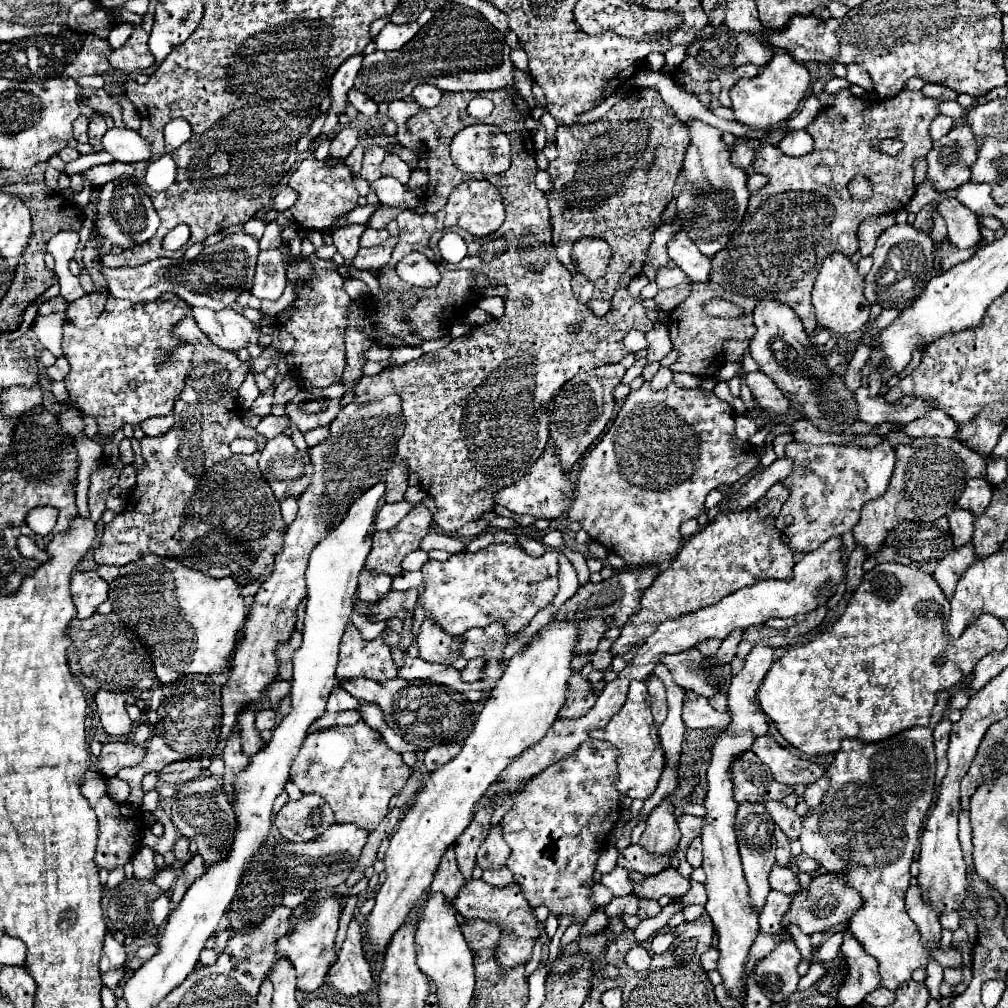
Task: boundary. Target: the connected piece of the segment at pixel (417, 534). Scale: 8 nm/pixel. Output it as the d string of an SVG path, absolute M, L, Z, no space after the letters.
M422 503L414 505L398 527L374 535L374 545L364 567L368 571L386 573L392 577L402 573L400 567L402 559L410 551L418 549L422 537L430 531L430 521L432 521L430 509Z

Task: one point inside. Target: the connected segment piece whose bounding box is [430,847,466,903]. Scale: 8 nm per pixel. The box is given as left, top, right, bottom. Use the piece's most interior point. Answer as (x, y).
(447, 880)

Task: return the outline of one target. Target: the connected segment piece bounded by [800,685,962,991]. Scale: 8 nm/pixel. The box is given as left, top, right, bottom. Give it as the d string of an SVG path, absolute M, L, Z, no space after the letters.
M960 685L940 693L928 727L912 727L896 737L870 745L858 739L844 739L838 753L834 755L832 767L828 767L826 771L830 779L830 789L822 797L822 803L816 809L810 809L802 817L802 833L800 833L802 853L820 861L820 865L830 873L846 875L848 885L862 895L864 905L850 919L850 931L864 947L864 951L878 961L880 977L882 977L880 985L890 991L896 991L904 981L910 981L910 975L918 967L928 965L930 957L934 957L942 967L958 967L962 963L960 959L962 955L954 947L950 947L948 951L942 951L940 947L934 949L924 947L920 943L920 933L916 923L908 917L904 909L904 895L910 885L910 863L914 861L914 851L916 845L920 843L920 835L924 829L924 817L928 815L928 809L934 799L936 757L934 757L932 731L934 725L944 717L946 705L956 689L960 689Z

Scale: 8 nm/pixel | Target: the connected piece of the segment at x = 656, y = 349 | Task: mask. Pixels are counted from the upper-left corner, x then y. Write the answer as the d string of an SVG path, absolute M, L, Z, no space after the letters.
M656 323L652 331L646 333L646 339L648 339L648 361L662 361L668 351L672 349L672 343L670 343L670 335L668 335L668 327L662 325L662 323Z

